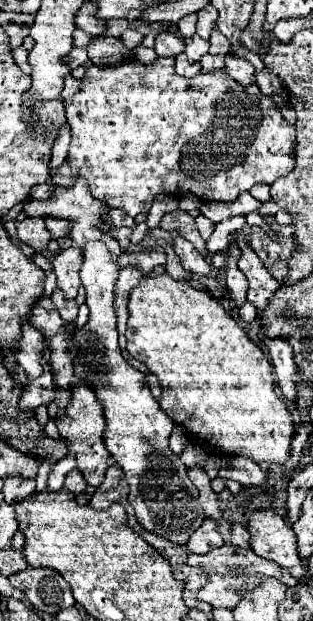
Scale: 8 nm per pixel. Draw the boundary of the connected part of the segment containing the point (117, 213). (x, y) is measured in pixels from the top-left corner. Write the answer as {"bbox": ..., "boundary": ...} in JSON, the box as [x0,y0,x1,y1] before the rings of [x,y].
{"bbox":[105,209,135,227],"boundary":[[[109,209],[109,215],[105,215],[105,219],[109,219],[109,223],[113,223],[115,227],[133,227],[135,219],[131,215],[125,215],[125,211],[121,209]]]}

